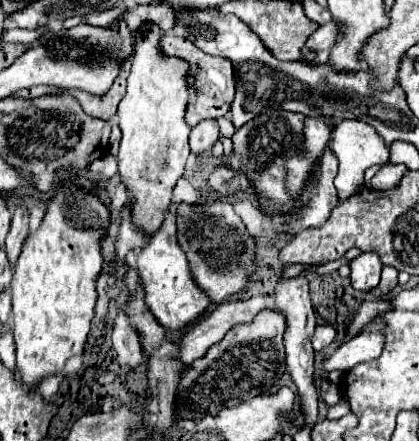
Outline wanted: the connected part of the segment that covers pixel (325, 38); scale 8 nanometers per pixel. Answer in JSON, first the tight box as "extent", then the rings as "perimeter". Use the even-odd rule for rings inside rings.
{"extent":[307,21,341,63],"perimeter":[[[329,21],[327,25],[321,25],[317,33],[311,35],[311,41],[307,41],[307,49],[315,53],[313,63],[327,63],[331,49],[337,43],[339,31],[341,31],[341,25],[335,21]]]}

